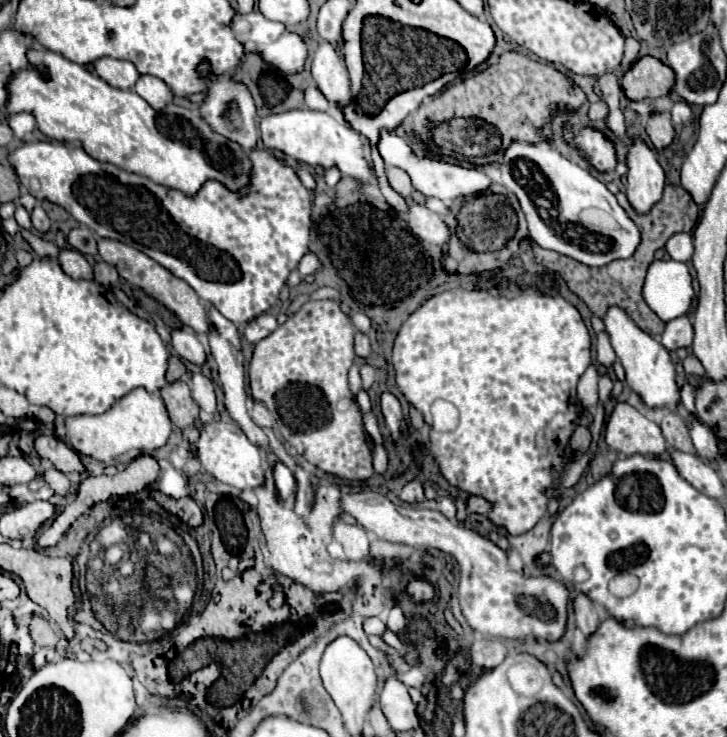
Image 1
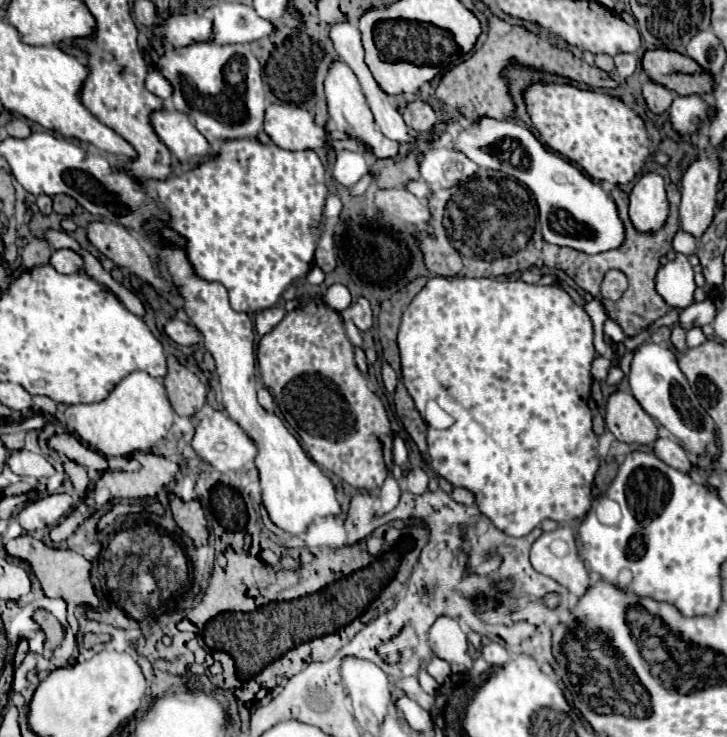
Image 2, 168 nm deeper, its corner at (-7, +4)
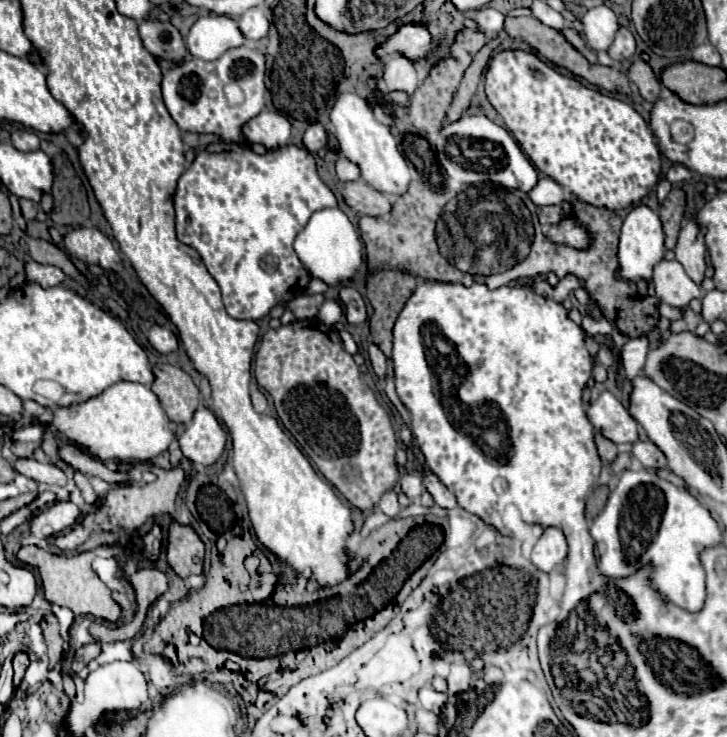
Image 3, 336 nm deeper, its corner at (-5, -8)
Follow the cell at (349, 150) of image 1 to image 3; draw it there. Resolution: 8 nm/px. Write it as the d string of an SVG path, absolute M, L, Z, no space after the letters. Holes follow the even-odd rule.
M260 112L242 128L246 140L266 146L268 150L286 146L292 136L292 126L286 116L278 116L278 112Z

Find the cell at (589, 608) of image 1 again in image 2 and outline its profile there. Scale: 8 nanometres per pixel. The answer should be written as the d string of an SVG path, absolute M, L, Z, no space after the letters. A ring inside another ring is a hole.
M558 526L552 532L542 532L542 536L532 544L530 562L534 570L554 578L578 596L586 592L592 580L578 554L576 532L570 526Z

